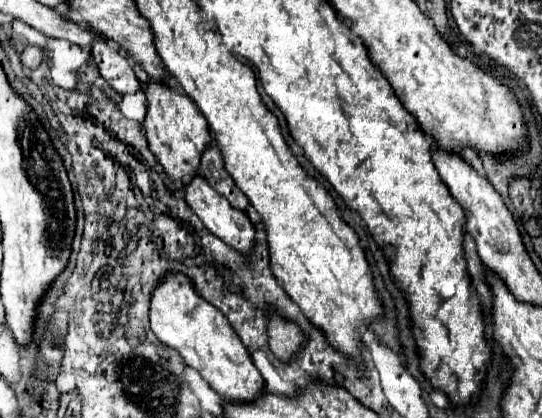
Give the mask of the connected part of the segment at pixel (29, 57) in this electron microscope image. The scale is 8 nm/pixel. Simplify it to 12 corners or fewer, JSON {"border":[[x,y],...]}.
{"border":[[26,46],[20,54],[24,68],[36,70],[42,62],[40,46]]}

